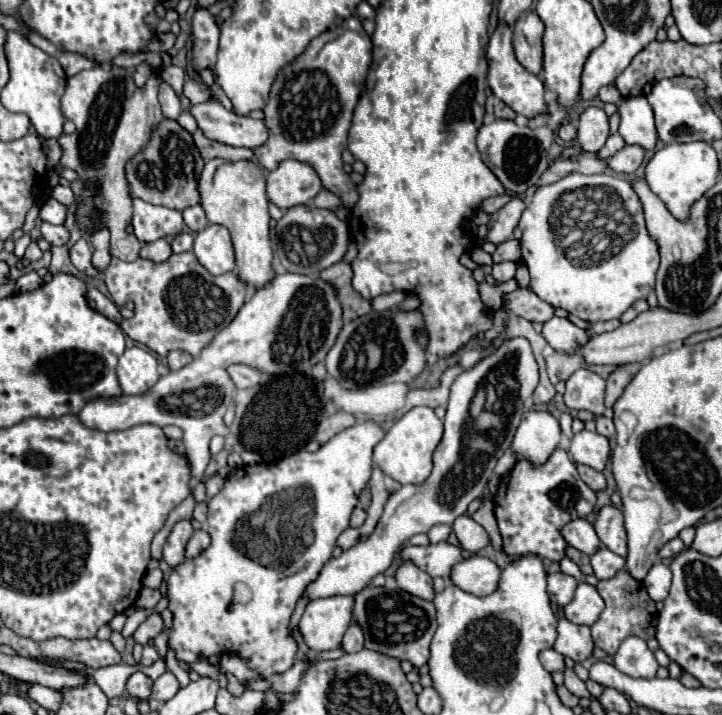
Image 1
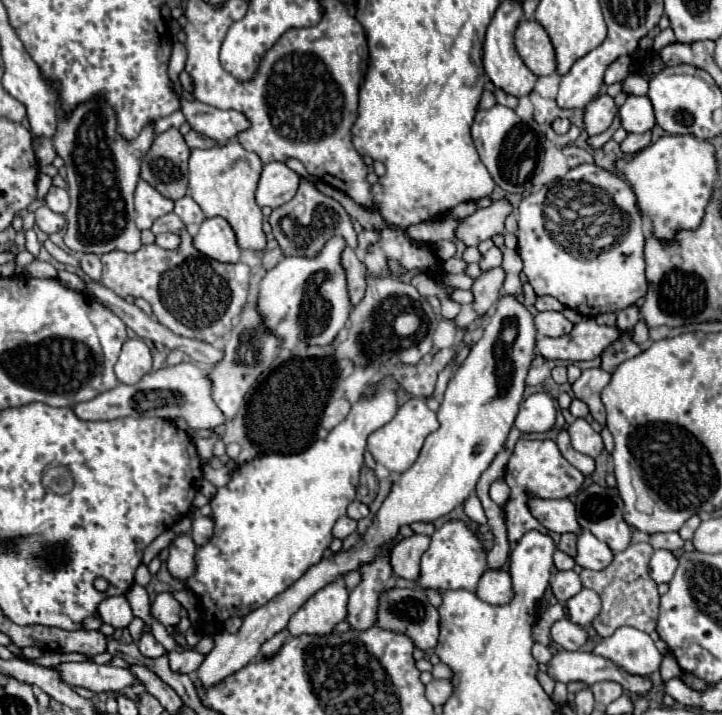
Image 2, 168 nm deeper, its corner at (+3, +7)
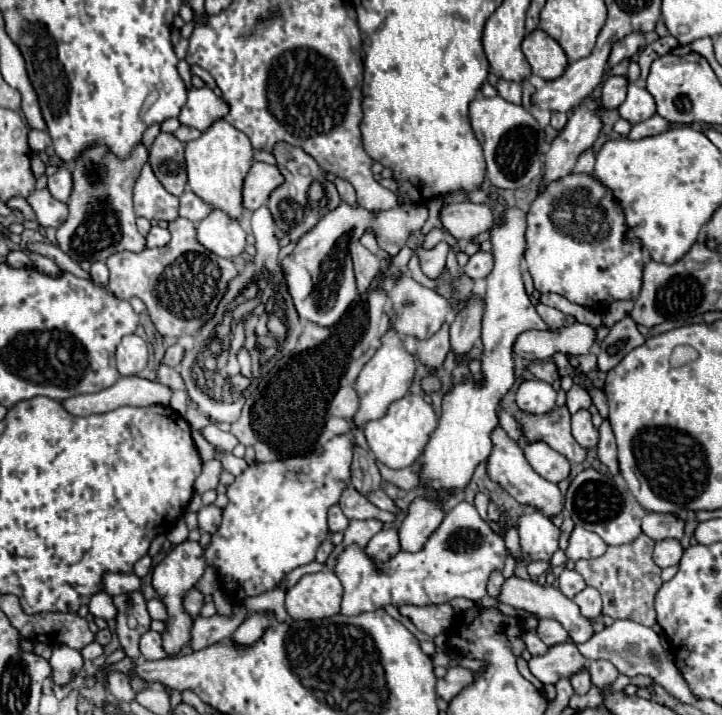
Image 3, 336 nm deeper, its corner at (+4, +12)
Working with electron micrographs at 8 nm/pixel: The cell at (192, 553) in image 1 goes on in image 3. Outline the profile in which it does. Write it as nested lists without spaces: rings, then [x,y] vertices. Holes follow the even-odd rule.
[[[213,504],[211,506],[203,506],[199,510],[197,518],[199,518],[199,530],[207,532],[207,534],[213,534],[221,524],[221,508],[217,508]]]

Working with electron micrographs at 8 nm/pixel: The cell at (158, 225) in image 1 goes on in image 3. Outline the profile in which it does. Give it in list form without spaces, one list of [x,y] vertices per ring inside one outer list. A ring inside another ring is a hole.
[[[149,164],[143,166],[141,176],[133,190],[133,202],[135,202],[135,214],[143,216],[147,220],[175,220],[179,198],[169,194],[161,182],[155,178]]]

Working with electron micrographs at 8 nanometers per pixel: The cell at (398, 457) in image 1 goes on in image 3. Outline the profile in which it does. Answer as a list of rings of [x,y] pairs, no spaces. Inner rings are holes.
[[[409,392],[401,400],[393,402],[383,418],[365,424],[365,438],[371,452],[381,464],[389,468],[407,468],[417,462],[435,426],[437,426],[437,414],[431,408],[431,404],[427,404],[423,396]]]

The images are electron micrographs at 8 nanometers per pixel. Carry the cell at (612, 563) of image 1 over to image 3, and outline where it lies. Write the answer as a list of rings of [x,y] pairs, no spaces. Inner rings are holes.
[[[575,526],[575,530],[571,532],[571,538],[569,538],[569,548],[565,554],[569,560],[577,562],[581,558],[599,558],[605,554],[605,550],[607,550],[607,544],[595,532]]]

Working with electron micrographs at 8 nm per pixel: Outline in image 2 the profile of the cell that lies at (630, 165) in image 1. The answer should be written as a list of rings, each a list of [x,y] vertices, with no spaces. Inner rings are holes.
[[[646,131],[646,133],[640,133],[640,135],[630,133],[630,135],[622,141],[622,151],[624,151],[626,155],[634,155],[634,153],[638,153],[640,149],[644,149],[644,147],[650,143],[650,139],[652,139],[652,131]]]

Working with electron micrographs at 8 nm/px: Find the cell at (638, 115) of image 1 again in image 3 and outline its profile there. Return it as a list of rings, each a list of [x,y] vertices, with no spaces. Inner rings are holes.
[[[629,84],[627,100],[619,106],[619,114],[629,124],[639,124],[655,114],[655,100],[645,88],[637,84]]]

